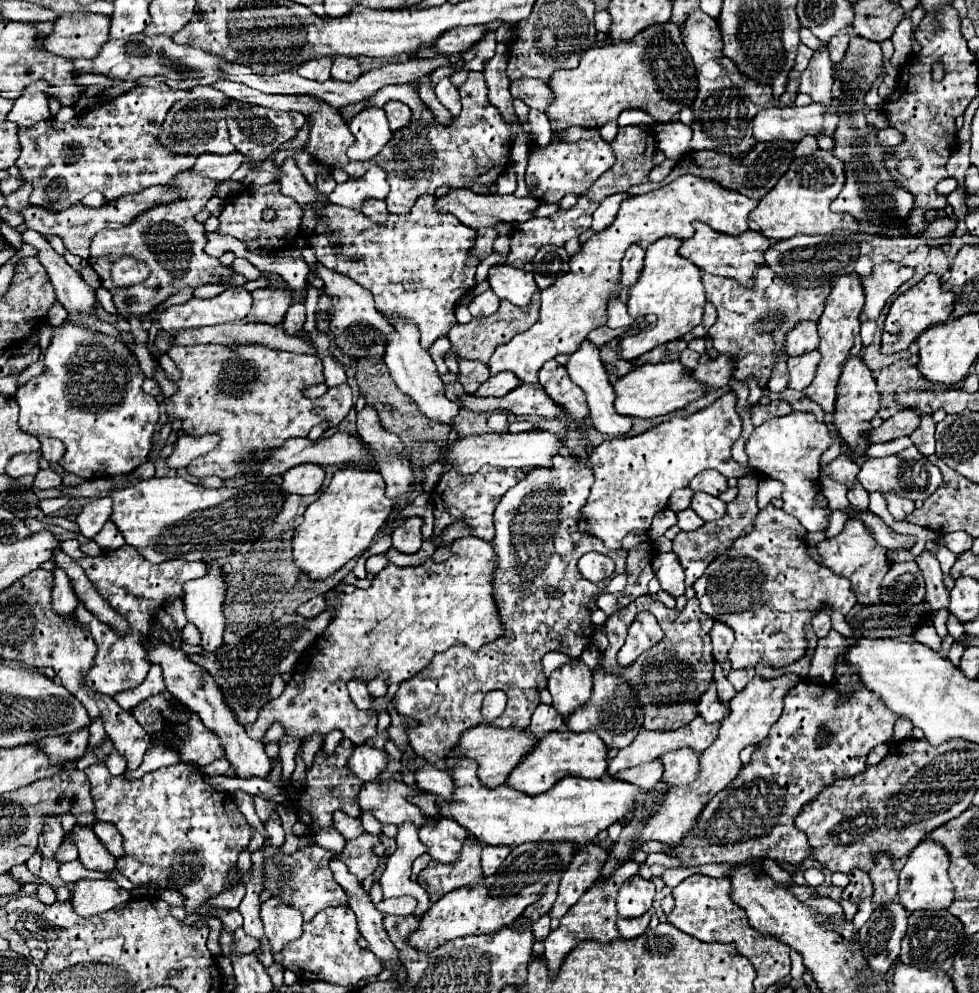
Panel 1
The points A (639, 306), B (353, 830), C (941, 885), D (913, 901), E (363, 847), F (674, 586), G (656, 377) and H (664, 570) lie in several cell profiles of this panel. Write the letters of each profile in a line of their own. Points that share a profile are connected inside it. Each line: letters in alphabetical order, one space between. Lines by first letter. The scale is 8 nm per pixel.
A
B
C D
E
F H
G

